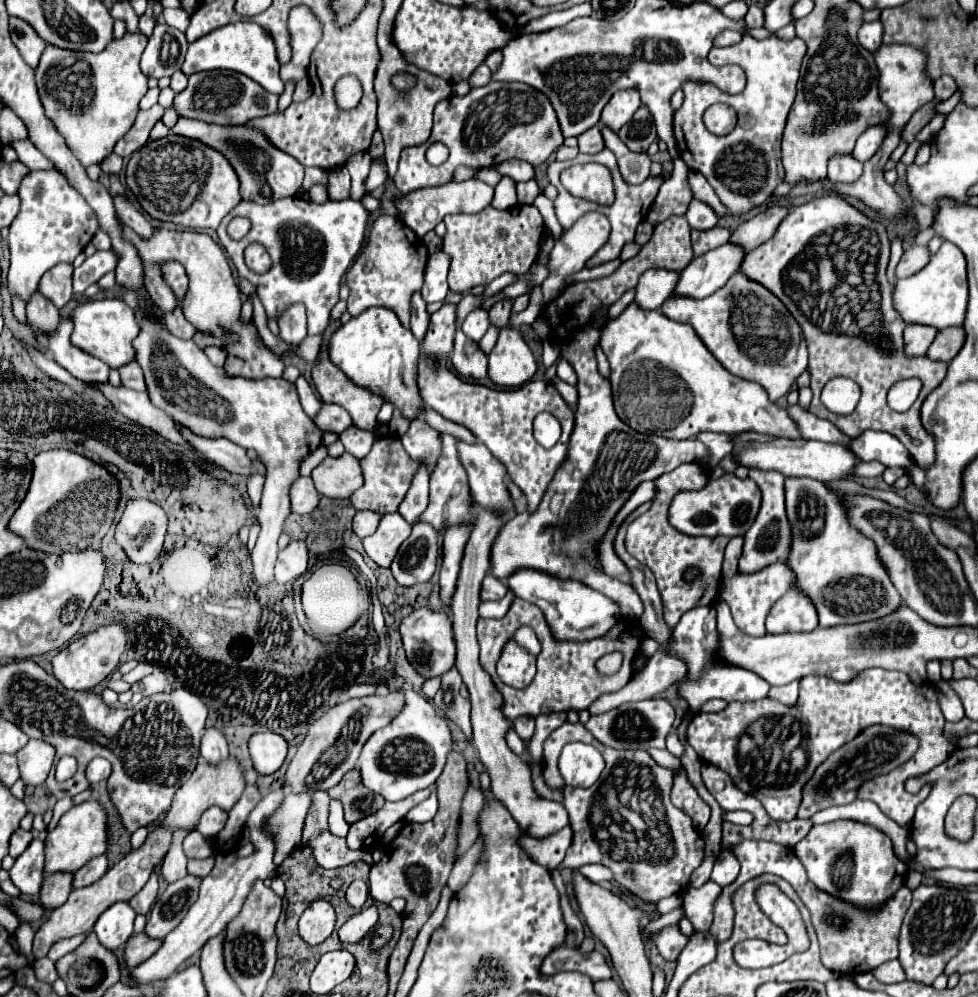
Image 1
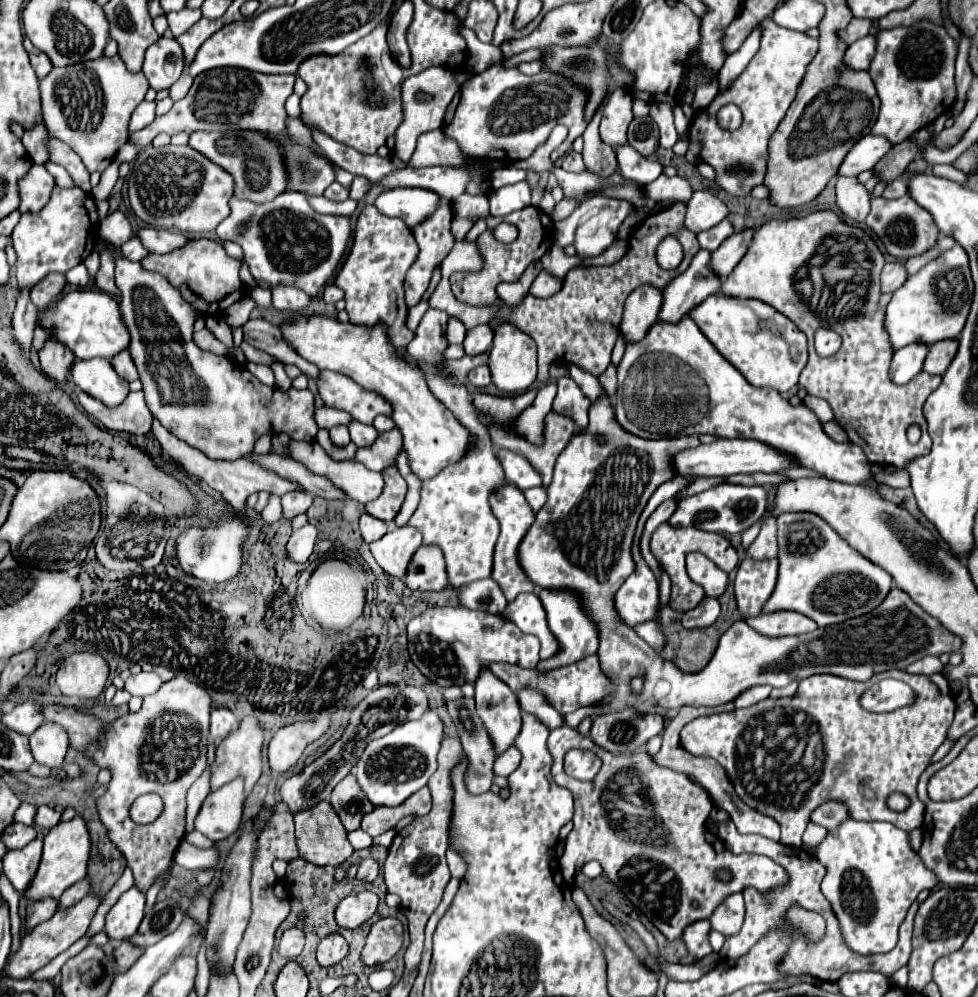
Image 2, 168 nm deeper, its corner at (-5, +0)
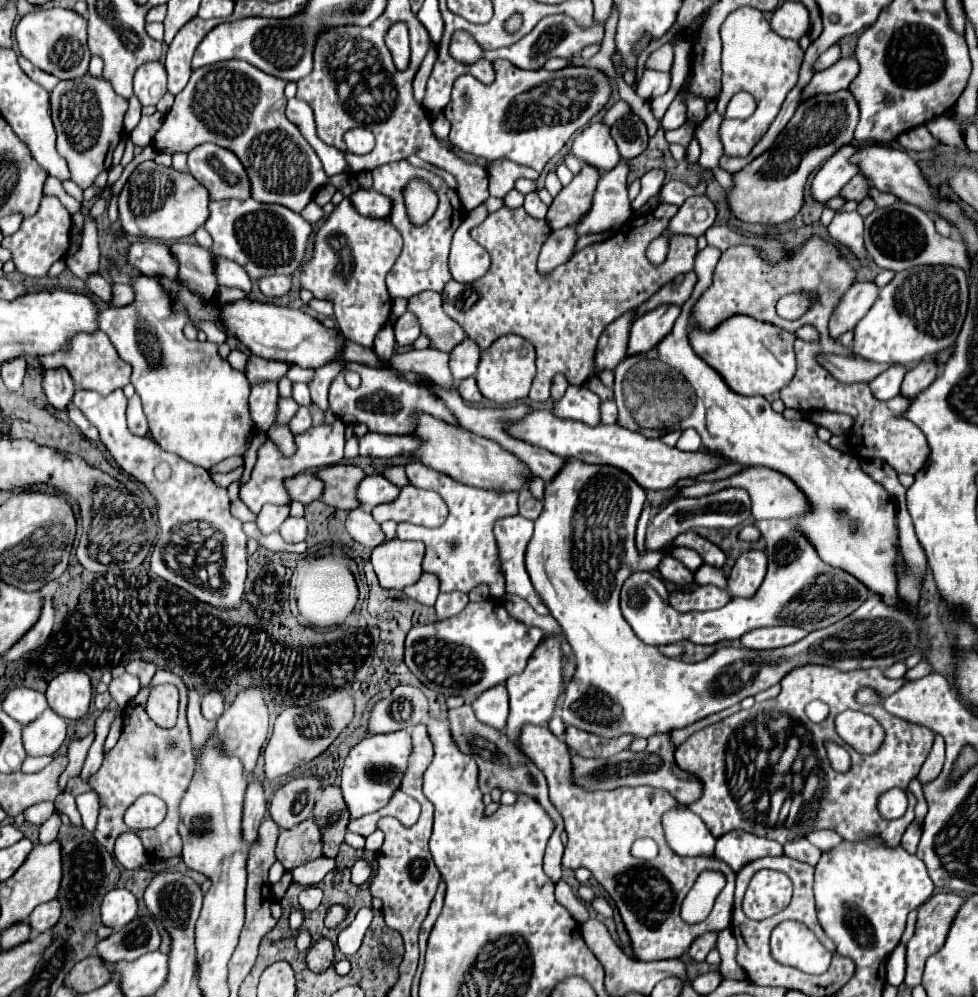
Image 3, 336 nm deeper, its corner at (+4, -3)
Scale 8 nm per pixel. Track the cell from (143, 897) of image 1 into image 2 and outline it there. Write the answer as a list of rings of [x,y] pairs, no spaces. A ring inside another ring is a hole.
[[[172,678],[172,682],[162,684],[156,694],[144,698],[138,714],[128,714],[126,718],[118,718],[114,726],[100,728],[96,738],[94,714],[62,704],[42,704],[40,708],[44,720],[56,722],[68,732],[70,748],[76,748],[94,764],[112,772],[110,788],[96,800],[98,813],[112,842],[116,842],[126,856],[128,866],[134,872],[134,886],[142,894],[146,894],[158,878],[162,878],[162,886],[170,880],[172,858],[184,836],[186,792],[208,764],[206,746],[210,712],[212,700],[206,690],[184,678]],[[142,794],[158,794],[164,802],[162,814],[150,824],[136,824],[130,818],[130,806]]]

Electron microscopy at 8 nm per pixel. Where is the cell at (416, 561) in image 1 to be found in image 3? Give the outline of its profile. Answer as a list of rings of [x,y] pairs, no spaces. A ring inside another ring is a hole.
[[[423,573],[421,579],[419,579],[415,585],[411,585],[409,589],[405,589],[405,593],[407,593],[411,599],[423,603],[423,605],[435,605],[437,595],[439,595],[437,577],[433,577],[431,573]]]

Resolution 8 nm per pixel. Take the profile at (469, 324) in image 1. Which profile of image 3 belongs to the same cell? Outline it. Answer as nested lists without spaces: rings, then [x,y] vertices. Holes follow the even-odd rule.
[[[465,339],[463,345],[457,345],[457,349],[453,349],[449,357],[449,369],[453,379],[463,381],[467,377],[473,377],[479,365],[479,357],[481,357],[481,351],[477,349],[475,341]]]

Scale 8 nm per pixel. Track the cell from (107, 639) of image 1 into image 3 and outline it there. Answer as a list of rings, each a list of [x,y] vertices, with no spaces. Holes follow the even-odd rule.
[[[65,671],[47,687],[49,707],[63,719],[81,719],[91,705],[93,687],[87,673]]]

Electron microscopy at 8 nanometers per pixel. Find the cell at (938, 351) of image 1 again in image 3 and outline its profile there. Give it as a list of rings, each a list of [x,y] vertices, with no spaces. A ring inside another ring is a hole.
[[[929,361],[917,363],[915,369],[911,369],[903,383],[901,383],[901,395],[907,399],[915,399],[923,389],[927,389],[937,375],[937,365],[929,365]]]

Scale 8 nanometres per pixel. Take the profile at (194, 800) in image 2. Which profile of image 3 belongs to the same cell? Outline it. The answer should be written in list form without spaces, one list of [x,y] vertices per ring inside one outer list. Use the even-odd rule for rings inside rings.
[[[189,691],[189,703],[187,703],[187,723],[191,729],[191,743],[195,747],[195,753],[199,753],[199,749],[209,741],[213,729],[215,729],[215,721],[207,721],[201,715],[199,709],[201,703],[201,695],[197,691]]]

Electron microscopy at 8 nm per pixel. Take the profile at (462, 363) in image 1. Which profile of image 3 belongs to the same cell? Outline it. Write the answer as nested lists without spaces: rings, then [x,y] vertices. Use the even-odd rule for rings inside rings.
[[[471,377],[471,379],[465,379],[465,381],[461,381],[461,385],[457,387],[457,391],[459,391],[459,395],[463,397],[463,401],[467,401],[467,403],[481,403],[481,393],[479,393],[479,389],[477,389],[477,383],[475,383],[475,379]]]

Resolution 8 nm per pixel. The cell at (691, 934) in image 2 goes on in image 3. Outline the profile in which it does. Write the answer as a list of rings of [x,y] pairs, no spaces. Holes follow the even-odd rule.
[[[709,931],[709,933],[701,935],[697,941],[693,941],[693,945],[689,949],[689,957],[693,957],[695,961],[705,961],[707,953],[715,947],[717,947],[717,931]]]

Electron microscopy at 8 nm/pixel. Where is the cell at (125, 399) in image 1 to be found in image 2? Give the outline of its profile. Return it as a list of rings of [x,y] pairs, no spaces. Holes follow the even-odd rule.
[[[152,418],[152,434],[154,434],[154,438],[160,442],[160,446],[162,446],[162,450],[164,450],[166,454],[174,456],[174,458],[184,466],[184,470],[186,470],[188,474],[194,474],[196,478],[204,480],[212,490],[220,492],[240,514],[244,512],[246,498],[248,498],[250,494],[254,494],[254,492],[266,490],[266,492],[270,492],[270,494],[282,496],[282,494],[286,494],[286,492],[298,488],[294,482],[284,480],[284,478],[278,478],[276,474],[272,474],[272,472],[268,472],[268,470],[262,470],[262,466],[258,466],[258,464],[254,464],[254,462],[250,464],[246,458],[240,458],[240,460],[212,460],[212,458],[208,458],[206,454],[202,454],[200,450],[196,450],[194,446],[182,442],[182,440],[176,438],[174,434],[170,434],[170,430],[166,430],[162,424],[158,424],[158,418]]]

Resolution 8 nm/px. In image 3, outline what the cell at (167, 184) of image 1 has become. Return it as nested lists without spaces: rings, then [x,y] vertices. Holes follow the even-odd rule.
[[[155,161],[141,163],[119,193],[119,223],[133,237],[179,241],[193,235],[209,217],[209,195],[205,187],[193,181],[189,173],[179,173],[173,167],[157,165]]]

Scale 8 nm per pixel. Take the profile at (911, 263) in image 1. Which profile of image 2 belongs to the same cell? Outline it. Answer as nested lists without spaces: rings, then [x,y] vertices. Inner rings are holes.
[[[888,262],[882,270],[882,292],[898,290],[908,278],[906,266],[902,262]]]

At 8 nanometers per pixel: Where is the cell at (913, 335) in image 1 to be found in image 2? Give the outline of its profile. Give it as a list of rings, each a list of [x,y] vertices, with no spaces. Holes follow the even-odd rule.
[[[912,342],[896,350],[892,358],[892,366],[890,366],[890,378],[896,384],[906,384],[908,380],[912,380],[922,370],[928,348],[930,346],[924,342]]]

